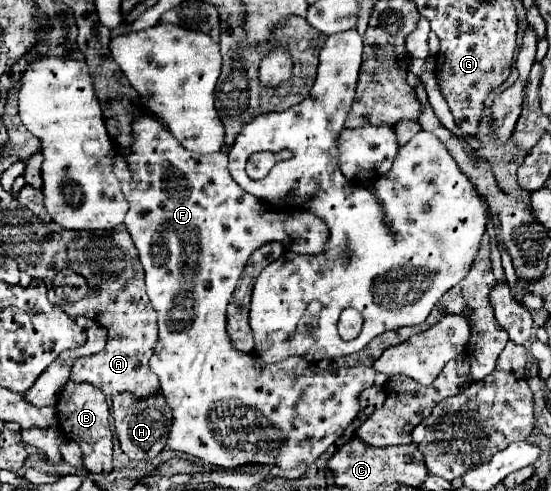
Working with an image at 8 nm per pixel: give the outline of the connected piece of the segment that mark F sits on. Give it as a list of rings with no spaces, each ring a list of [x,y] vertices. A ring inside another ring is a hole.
[[[148,115],[134,121],[132,153],[118,149],[114,173],[130,205],[124,225],[138,249],[146,273],[146,291],[158,313],[158,341],[154,343],[150,369],[158,375],[160,391],[172,409],[166,445],[198,459],[204,467],[226,471],[242,465],[278,465],[282,469],[294,469],[300,463],[312,465],[352,425],[360,411],[358,395],[374,385],[376,370],[358,365],[322,371],[315,363],[296,357],[266,365],[258,357],[236,353],[226,335],[226,307],[248,257],[256,249],[266,241],[280,241],[290,251],[316,255],[328,241],[324,221],[298,209],[264,207],[232,177],[204,177],[204,155],[186,151],[170,131]]]

